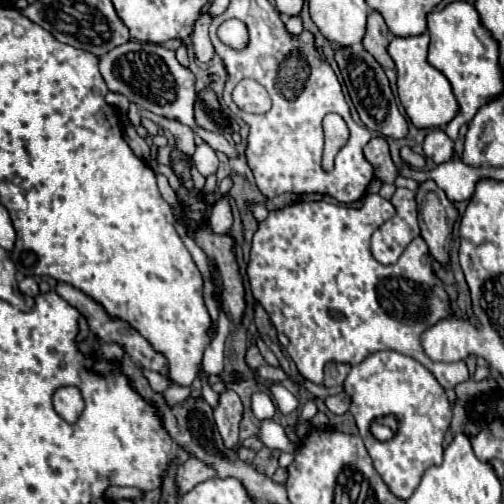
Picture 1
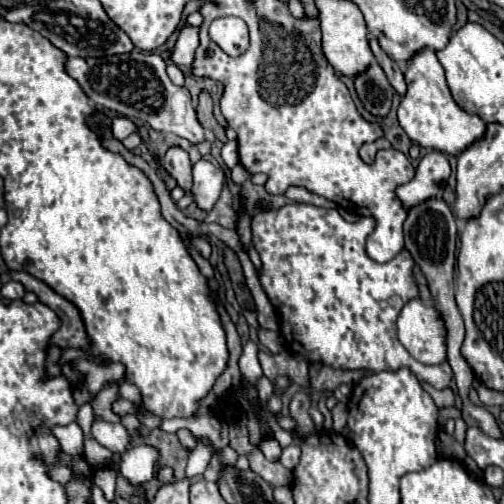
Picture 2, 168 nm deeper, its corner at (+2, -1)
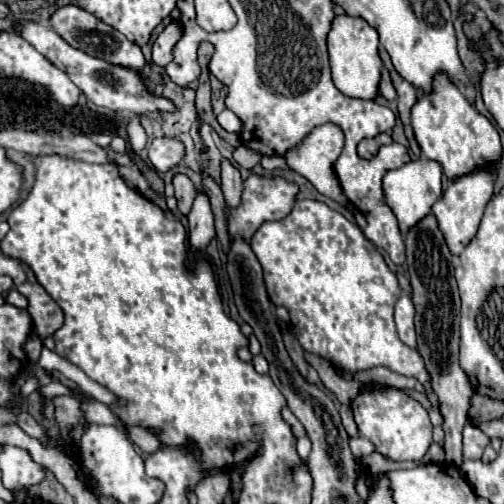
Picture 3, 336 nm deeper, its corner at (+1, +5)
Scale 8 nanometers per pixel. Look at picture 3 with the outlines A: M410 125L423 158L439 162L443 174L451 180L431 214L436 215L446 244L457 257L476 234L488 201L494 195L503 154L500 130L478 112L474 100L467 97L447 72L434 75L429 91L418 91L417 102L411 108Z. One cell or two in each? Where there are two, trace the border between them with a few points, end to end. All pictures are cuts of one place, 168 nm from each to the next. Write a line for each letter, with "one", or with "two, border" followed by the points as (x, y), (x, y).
A: two, border (498, 163), (492, 162), (480, 165), (466, 173), (457, 175), (451, 181)

